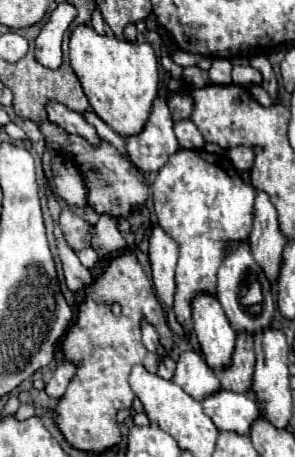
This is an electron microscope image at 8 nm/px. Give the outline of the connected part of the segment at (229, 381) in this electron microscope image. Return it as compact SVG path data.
M239 333L231 367L217 371L217 377L221 379L221 387L227 391L247 393L253 383L253 367L255 367L253 337L247 333Z

